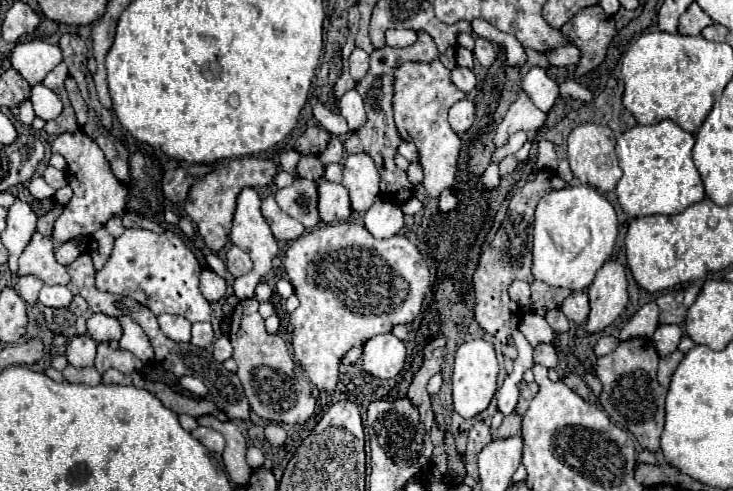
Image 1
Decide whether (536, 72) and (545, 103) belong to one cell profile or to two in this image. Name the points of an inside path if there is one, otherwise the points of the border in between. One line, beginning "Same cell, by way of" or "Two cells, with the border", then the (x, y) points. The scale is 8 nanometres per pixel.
Same cell, by way of (539, 88)

